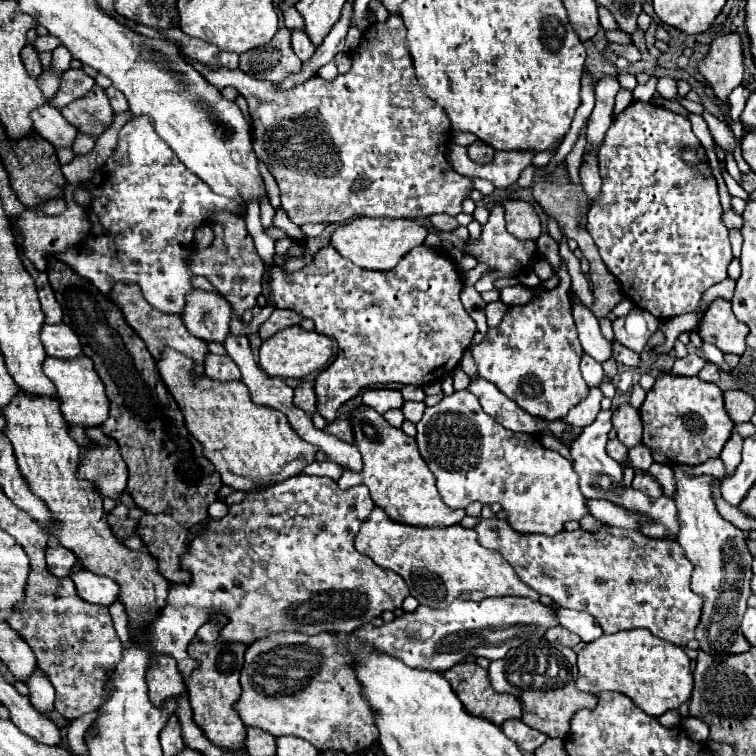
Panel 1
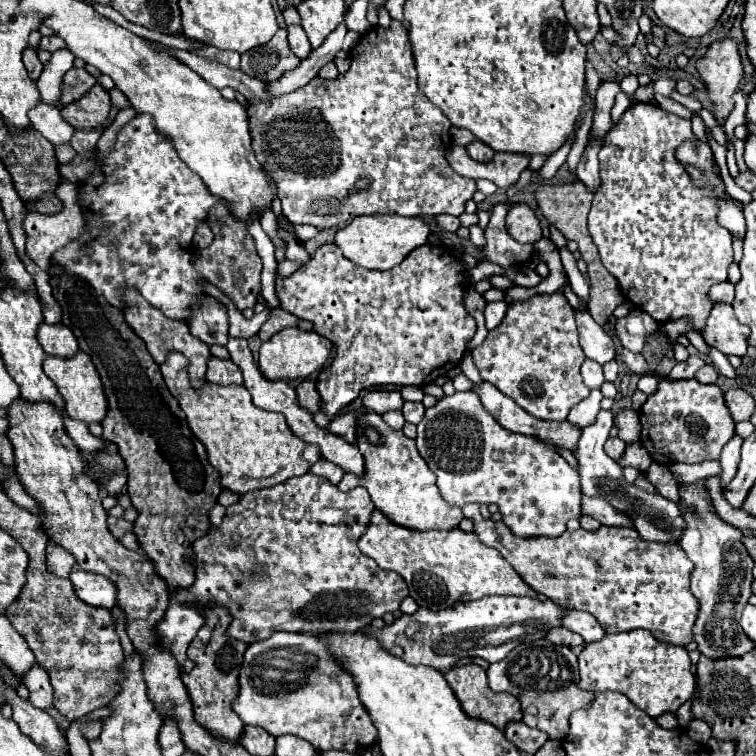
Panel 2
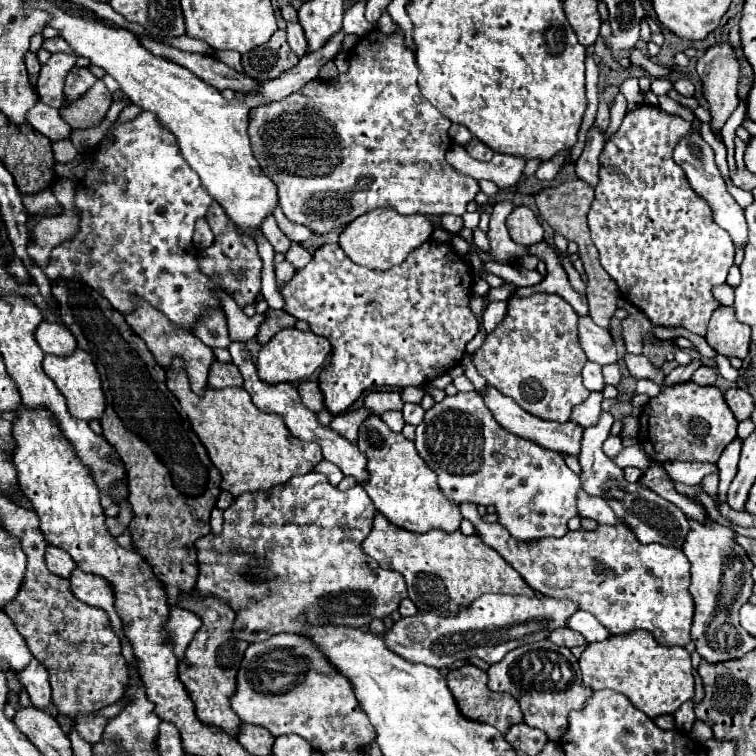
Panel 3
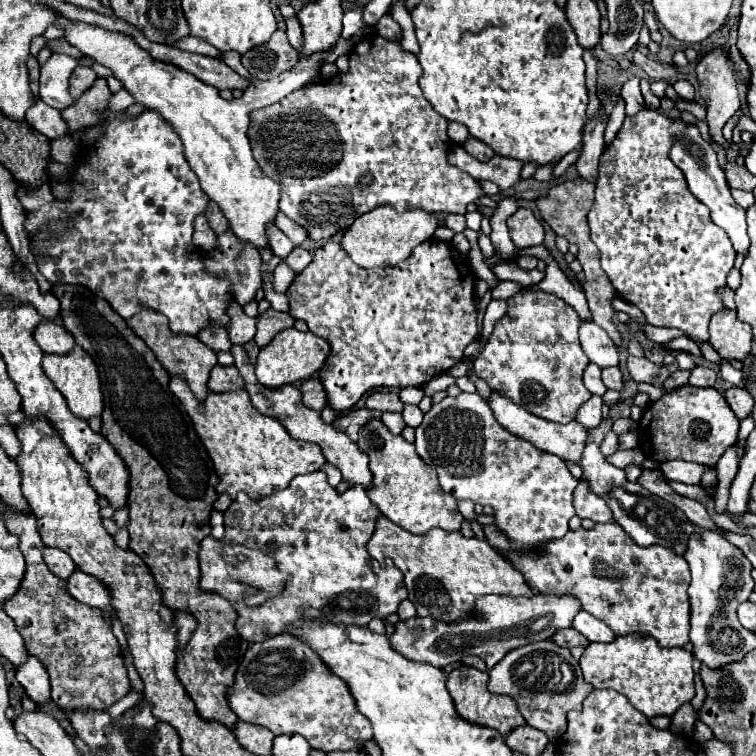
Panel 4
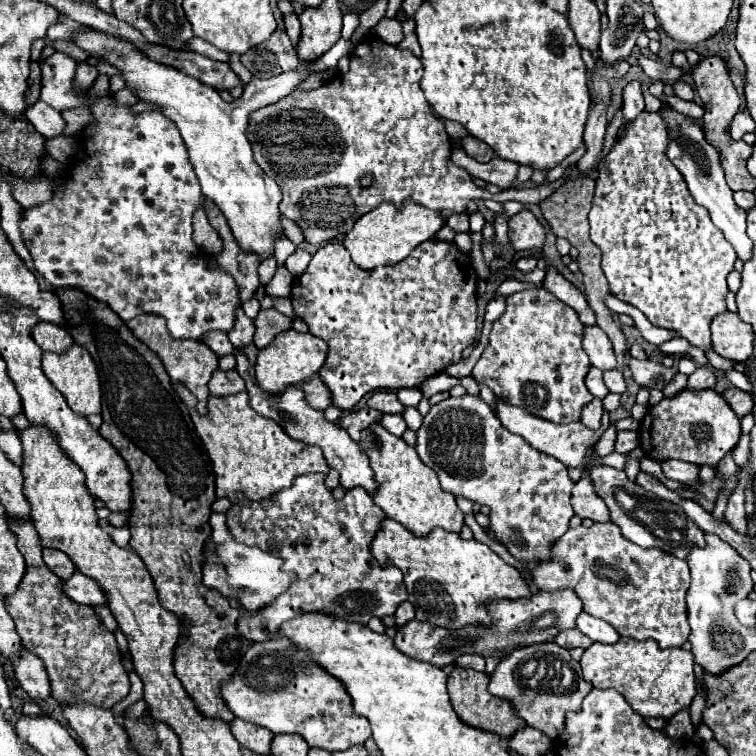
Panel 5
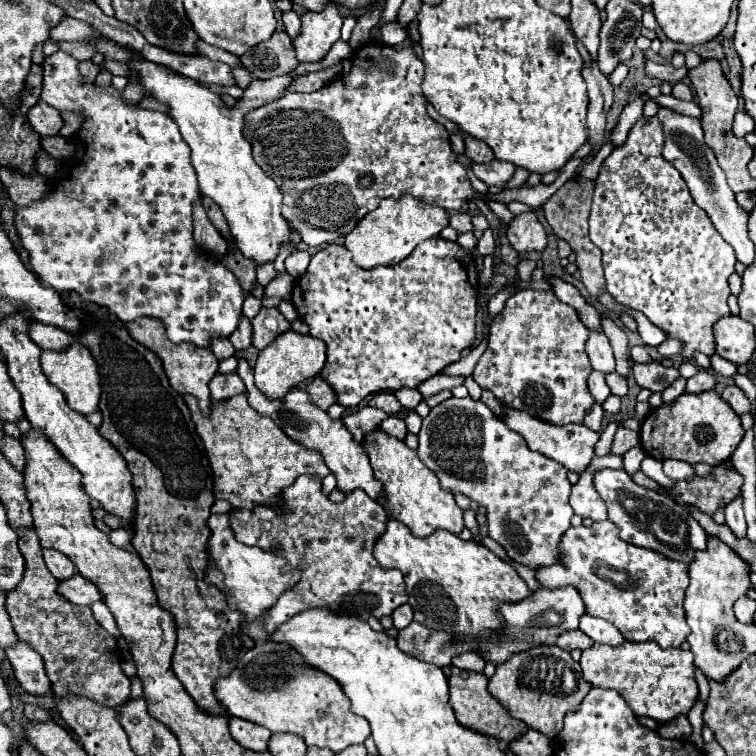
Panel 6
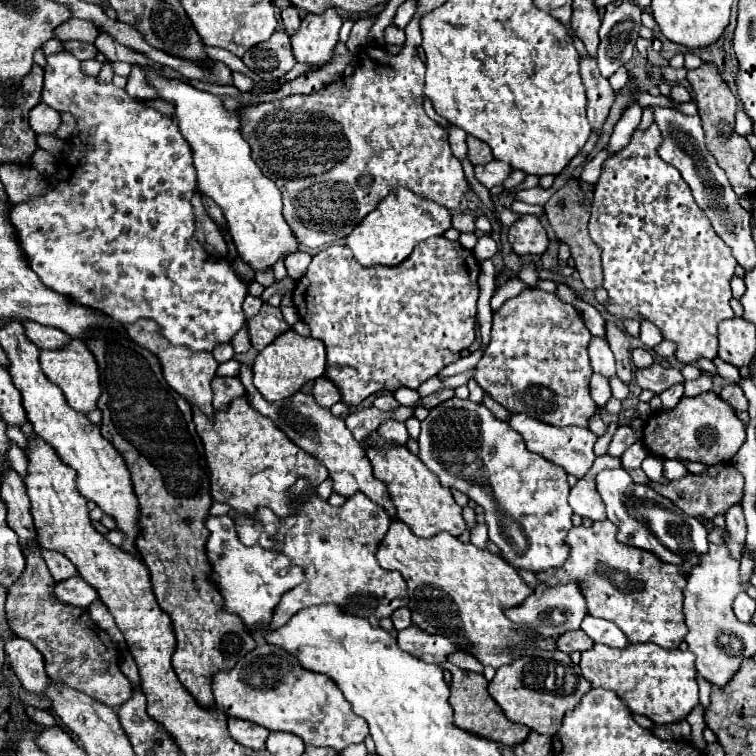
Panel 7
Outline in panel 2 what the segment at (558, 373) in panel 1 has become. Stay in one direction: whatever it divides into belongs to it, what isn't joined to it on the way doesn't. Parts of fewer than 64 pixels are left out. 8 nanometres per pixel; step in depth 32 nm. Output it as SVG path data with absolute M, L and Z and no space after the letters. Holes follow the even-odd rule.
M560 292L536 294L524 302L510 302L508 312L500 326L490 330L486 340L472 350L472 358L480 376L486 382L494 384L502 394L510 396L518 406L522 406L526 412L540 420L564 422L570 408L588 398L590 394L580 376L580 366L586 360L586 356L578 344L574 310Z

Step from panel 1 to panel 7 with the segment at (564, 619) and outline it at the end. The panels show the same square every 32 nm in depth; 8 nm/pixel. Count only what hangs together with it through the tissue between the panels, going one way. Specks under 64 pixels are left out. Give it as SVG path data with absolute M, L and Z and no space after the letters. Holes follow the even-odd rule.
M586 616L584 620L582 620L582 630L594 640L594 642L598 642L598 644L606 644L606 646L610 646L610 648L626 648L626 646L630 646L630 642L628 642L628 638L624 636L624 632L616 626L616 624L612 624L612 622L608 622L608 620L602 620L602 618L594 618L594 616Z

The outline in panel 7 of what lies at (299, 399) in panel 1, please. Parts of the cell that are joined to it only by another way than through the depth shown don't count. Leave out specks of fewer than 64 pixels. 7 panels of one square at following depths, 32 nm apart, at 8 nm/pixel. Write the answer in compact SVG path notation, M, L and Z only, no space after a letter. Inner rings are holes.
M320 378L314 382L314 388L312 388L312 396L318 400L320 406L324 408L330 408L332 404L340 402L340 390L336 388L334 382L330 382L328 378Z

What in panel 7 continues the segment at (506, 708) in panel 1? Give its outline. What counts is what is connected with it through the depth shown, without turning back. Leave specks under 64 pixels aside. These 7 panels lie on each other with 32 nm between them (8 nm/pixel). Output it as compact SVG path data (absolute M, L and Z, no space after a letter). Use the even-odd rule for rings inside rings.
M445 662L439 664L442 669L450 670L452 672L452 686L450 686L450 706L454 708L454 724L470 734L476 734L476 736L482 736L482 738L488 738L488 740L494 740L498 744L504 744L508 748L514 748L518 744L522 744L530 730L524 728L522 724L512 724L504 712L500 710L500 706L492 700L492 696L488 694L488 682L482 674L474 674L474 672L468 672L468 670L462 670L458 666L454 666L451 662Z

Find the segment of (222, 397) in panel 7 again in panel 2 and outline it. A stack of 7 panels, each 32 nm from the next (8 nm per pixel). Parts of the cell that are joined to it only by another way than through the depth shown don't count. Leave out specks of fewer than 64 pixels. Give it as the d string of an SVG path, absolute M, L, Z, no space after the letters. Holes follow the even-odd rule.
M212 358L208 362L208 374L206 380L212 384L242 384L242 376L240 370L236 368L236 364L232 360L220 360L220 358Z

